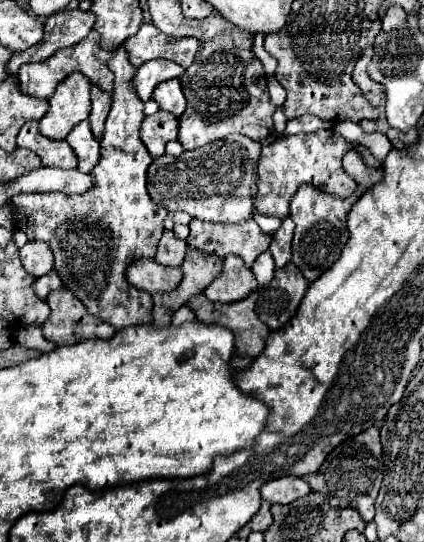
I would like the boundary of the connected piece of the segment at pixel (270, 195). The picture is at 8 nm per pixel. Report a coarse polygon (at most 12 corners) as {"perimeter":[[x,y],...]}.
{"perimeter":[[337,131],[279,137],[257,161],[261,215],[285,219],[301,185],[349,197]]}

